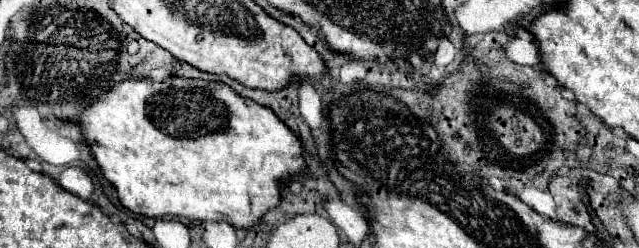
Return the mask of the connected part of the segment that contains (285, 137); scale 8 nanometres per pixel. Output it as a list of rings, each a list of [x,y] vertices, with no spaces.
[[[171,78],[167,82],[155,82],[155,80],[125,80],[111,88],[109,92],[101,94],[99,100],[85,108],[85,112],[79,116],[79,122],[83,126],[85,138],[91,142],[91,148],[95,152],[97,164],[101,166],[103,176],[115,186],[119,200],[125,208],[129,208],[135,214],[149,216],[149,218],[163,218],[163,216],[183,216],[189,220],[199,222],[229,222],[235,228],[249,230],[253,228],[269,208],[275,208],[281,202],[281,180],[293,174],[307,174],[307,164],[303,158],[303,146],[301,140],[289,130],[267,106],[257,106],[257,102],[249,102],[247,98],[241,98],[237,92],[229,90],[223,82],[207,82],[207,80],[189,80],[189,78]]]

